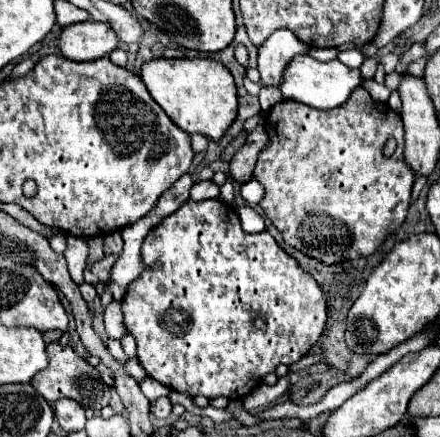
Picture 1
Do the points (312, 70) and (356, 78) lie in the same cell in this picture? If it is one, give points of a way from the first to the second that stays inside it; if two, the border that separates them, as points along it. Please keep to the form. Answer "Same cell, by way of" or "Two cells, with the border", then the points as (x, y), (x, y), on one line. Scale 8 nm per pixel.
Same cell, by way of (338, 83)

